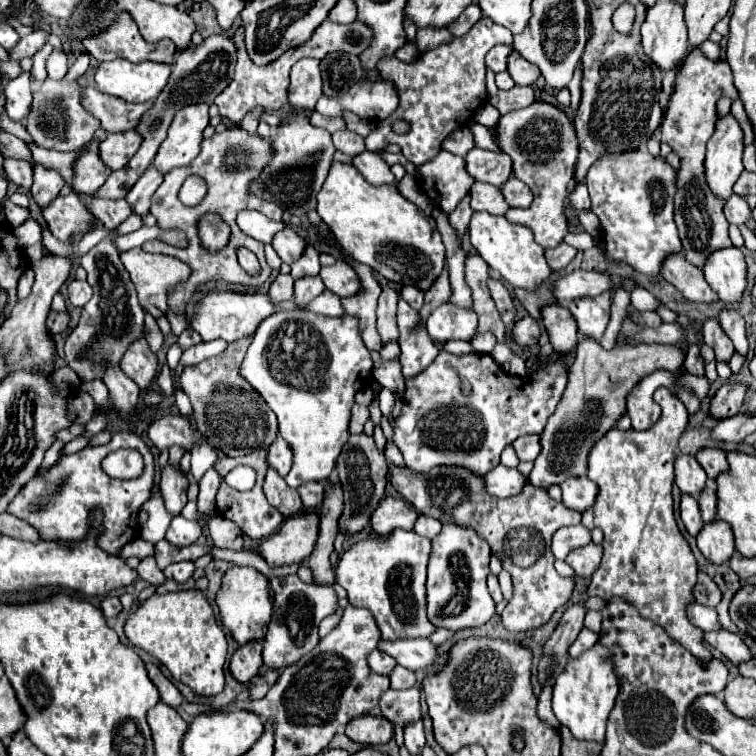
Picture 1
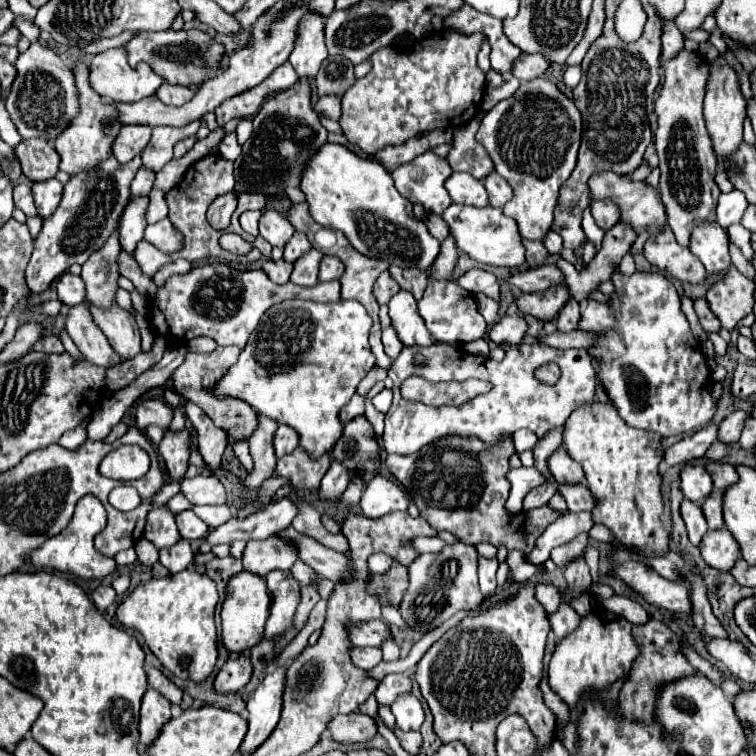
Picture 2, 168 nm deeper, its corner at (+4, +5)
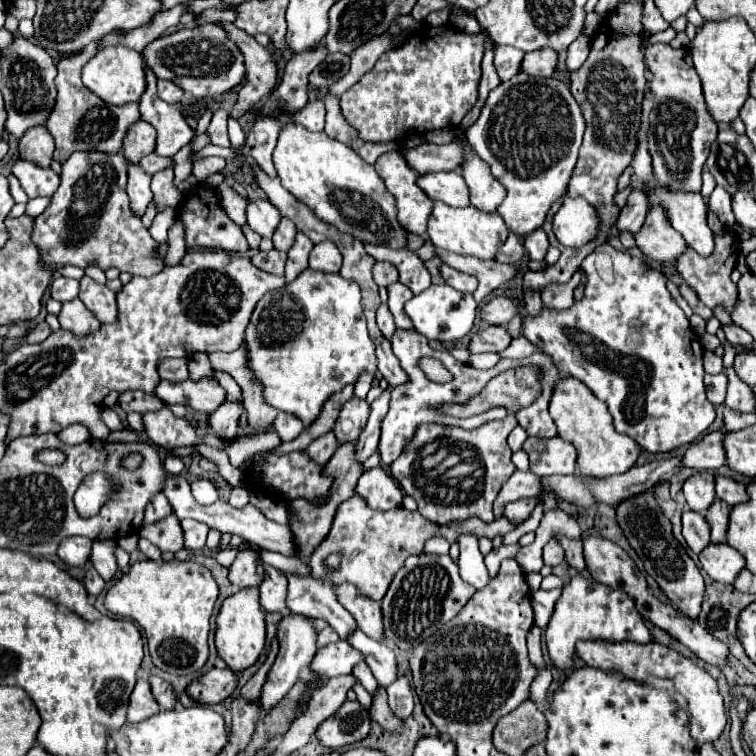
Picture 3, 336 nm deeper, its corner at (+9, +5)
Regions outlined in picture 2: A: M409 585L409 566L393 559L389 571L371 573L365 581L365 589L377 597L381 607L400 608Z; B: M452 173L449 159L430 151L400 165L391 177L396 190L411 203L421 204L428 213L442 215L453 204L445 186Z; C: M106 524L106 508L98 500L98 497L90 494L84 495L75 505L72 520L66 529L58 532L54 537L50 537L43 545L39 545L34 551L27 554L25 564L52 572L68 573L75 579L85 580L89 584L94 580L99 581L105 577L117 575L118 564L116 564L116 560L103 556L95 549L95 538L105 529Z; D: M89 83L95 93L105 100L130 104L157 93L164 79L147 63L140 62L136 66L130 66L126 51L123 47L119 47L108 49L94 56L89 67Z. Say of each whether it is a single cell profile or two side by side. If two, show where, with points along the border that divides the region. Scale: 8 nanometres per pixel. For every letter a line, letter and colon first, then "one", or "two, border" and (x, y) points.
A: one
B: one
C: one
D: one

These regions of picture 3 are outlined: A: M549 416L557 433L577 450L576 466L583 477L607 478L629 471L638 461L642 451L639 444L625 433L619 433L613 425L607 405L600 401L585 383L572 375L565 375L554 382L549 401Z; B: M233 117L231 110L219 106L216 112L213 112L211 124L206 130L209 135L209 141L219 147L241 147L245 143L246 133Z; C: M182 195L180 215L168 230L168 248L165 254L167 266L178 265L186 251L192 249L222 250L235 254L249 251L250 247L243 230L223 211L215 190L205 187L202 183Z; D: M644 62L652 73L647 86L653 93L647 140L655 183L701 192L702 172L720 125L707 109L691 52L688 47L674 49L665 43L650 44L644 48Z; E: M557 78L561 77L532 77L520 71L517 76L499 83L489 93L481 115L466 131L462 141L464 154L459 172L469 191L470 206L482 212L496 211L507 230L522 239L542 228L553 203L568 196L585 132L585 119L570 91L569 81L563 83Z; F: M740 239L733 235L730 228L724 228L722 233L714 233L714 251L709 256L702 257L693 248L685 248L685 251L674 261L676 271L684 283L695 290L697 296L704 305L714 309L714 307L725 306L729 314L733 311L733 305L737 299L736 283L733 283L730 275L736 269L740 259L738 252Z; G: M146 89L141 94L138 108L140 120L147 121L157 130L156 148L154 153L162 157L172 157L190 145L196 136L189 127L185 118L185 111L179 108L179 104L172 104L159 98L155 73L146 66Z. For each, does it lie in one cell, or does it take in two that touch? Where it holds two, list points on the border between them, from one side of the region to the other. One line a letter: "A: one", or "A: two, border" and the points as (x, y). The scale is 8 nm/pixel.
A: one
B: two, border (229, 110), (227, 112), (226, 129), (230, 145)
C: two, border (177, 219), (184, 227), (184, 241), (187, 250)
D: one
E: two, border (464, 138), (486, 162), (490, 173), (505, 189), (505, 196), (496, 207), (496, 210)
F: one
G: one

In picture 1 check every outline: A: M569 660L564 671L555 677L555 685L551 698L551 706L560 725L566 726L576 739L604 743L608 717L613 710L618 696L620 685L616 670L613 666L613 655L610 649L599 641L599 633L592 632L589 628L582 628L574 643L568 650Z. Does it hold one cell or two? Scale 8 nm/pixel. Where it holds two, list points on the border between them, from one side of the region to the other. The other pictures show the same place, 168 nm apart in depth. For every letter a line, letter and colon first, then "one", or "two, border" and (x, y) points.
A: two, border (598, 641), (576, 657), (569, 658)

